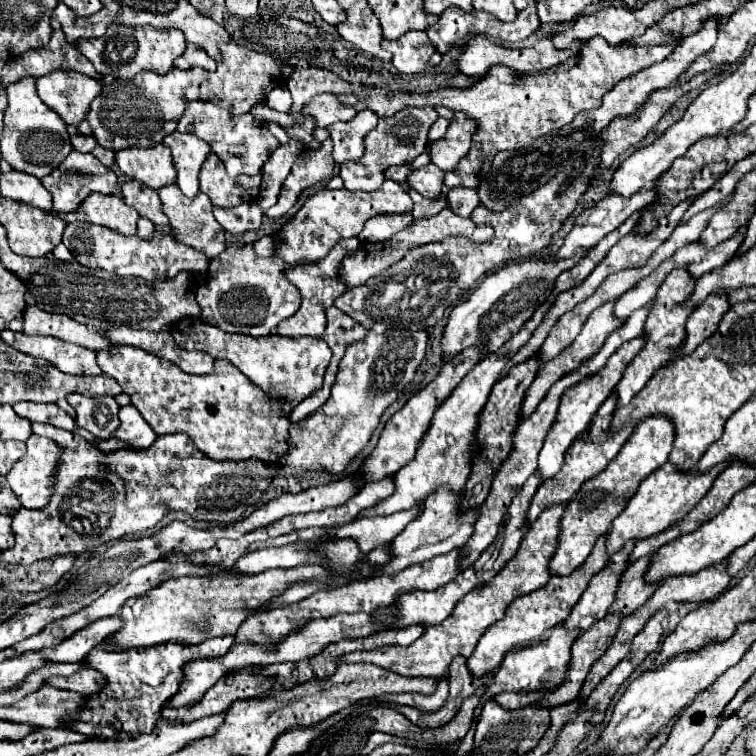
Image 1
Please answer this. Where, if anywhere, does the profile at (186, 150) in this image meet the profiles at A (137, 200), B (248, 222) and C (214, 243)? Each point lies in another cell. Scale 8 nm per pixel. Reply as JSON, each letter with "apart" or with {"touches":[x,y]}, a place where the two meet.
{"A":"apart","B":"apart","C":{"touches":[184,193]}}

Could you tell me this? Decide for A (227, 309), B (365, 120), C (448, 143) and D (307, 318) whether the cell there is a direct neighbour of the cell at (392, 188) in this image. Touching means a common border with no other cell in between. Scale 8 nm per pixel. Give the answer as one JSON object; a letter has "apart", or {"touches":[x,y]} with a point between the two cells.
{"A":{"touches":[284,260]},"B":"apart","C":"apart","D":{"touches":[330,250]}}

